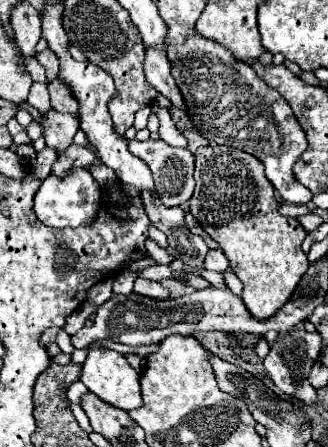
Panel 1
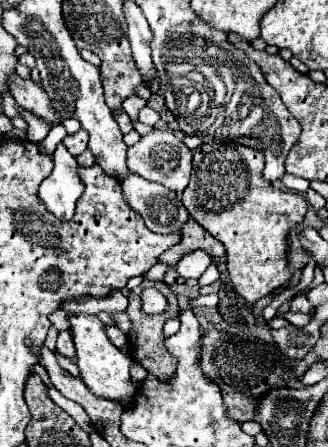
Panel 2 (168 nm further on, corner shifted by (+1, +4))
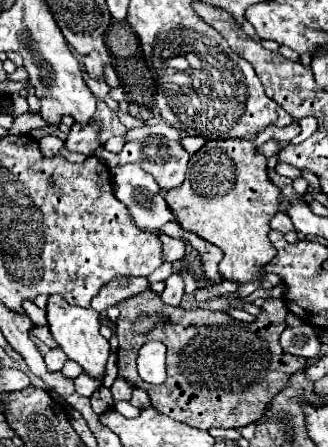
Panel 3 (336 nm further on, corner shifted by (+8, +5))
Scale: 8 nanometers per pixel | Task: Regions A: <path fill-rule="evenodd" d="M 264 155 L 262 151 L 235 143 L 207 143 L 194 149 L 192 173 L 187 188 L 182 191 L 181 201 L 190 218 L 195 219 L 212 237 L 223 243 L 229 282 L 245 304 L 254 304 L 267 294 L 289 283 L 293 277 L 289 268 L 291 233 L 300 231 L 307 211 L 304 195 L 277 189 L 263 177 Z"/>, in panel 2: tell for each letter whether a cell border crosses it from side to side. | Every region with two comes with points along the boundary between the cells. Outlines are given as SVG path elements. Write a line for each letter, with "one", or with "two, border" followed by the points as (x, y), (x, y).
A: one

